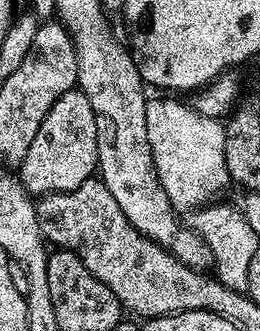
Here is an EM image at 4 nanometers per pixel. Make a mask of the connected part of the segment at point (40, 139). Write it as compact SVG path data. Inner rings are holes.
M79 89L63 93L51 105L27 157L23 157L19 168L19 178L30 196L54 195L71 189L79 189L83 181L94 178L97 166L97 134L95 133L95 113L91 101Z

